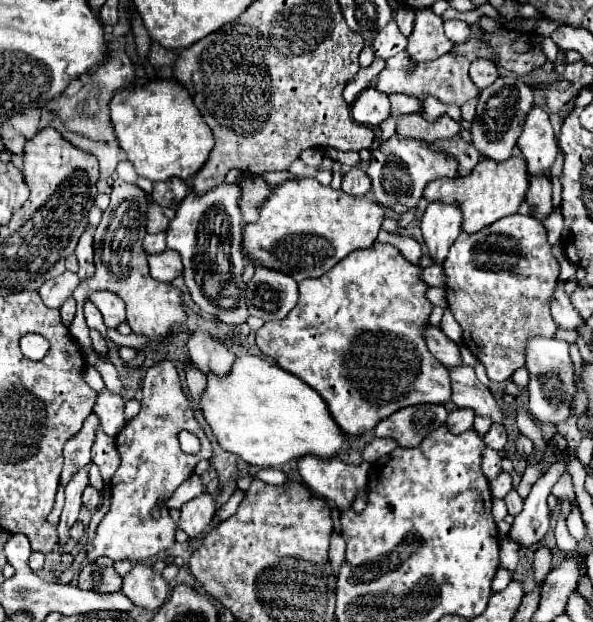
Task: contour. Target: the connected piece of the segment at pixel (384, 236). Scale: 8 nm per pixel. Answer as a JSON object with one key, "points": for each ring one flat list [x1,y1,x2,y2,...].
{"points":[[380,231,378,241,380,241,380,243,390,243,390,245,398,247,400,253,402,253,402,257,408,259,410,263,414,263,414,265,420,263,422,247,420,247,420,243,418,243,414,237,402,237,402,235,392,235,392,233,388,233,388,231]]}

